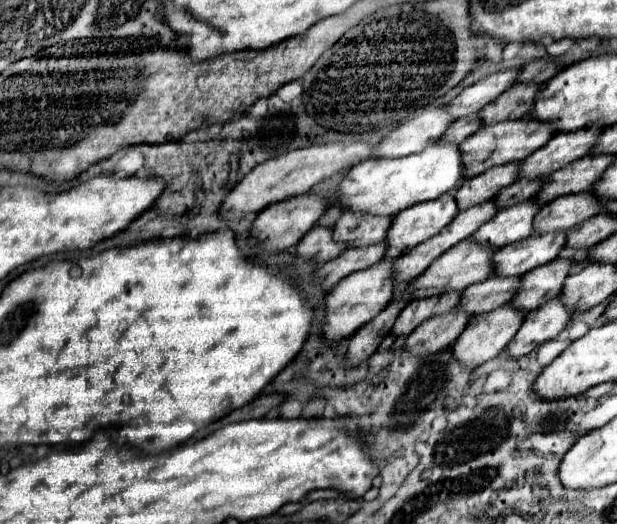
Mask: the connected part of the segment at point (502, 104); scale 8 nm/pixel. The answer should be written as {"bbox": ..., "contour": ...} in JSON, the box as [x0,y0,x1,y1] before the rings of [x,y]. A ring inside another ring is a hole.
{"bbox":[479,85,541,125],"contour":[[[513,85],[505,93],[501,93],[493,103],[485,105],[479,111],[481,125],[501,123],[505,119],[521,119],[529,113],[535,101],[535,93],[541,85]]]}

